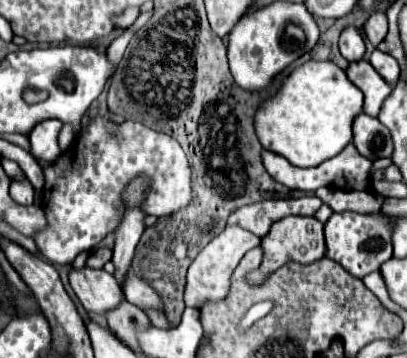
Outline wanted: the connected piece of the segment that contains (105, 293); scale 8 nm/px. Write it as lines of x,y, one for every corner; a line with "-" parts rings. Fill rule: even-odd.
83,266
81,270
73,268
69,272
69,282
87,312
91,310
105,316
105,312
117,308
119,302
123,302
121,286
113,274
105,270
93,270
89,266

